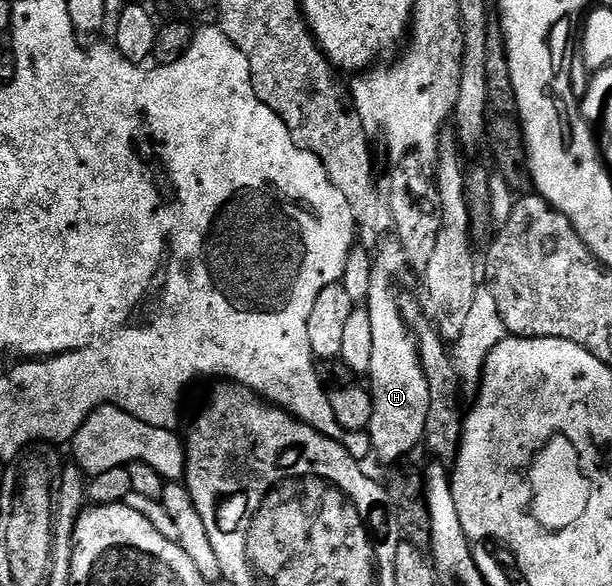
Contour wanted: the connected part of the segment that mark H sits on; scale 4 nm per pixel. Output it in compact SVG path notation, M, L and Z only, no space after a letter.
M385 244L379 250L380 255L375 256L372 286L366 302L374 338L374 352L370 355L370 371L367 374L372 380L372 418L366 432L375 460L396 463L399 457L406 456L424 440L426 415L430 411L430 387L420 362L416 338L400 314L401 298L396 297L396 276L406 269L404 252L399 244L391 244Z

